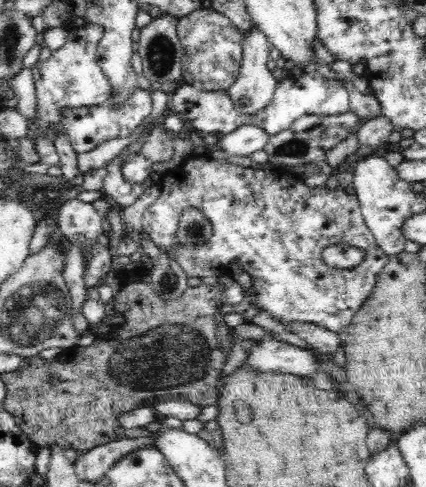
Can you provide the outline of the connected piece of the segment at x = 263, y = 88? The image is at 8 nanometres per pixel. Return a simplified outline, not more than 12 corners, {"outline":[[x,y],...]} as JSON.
{"outline":[[256,25],[241,43],[234,108],[251,114],[271,103],[278,82],[271,43]]}

